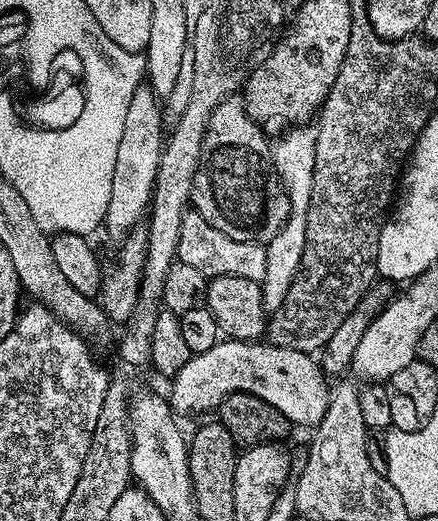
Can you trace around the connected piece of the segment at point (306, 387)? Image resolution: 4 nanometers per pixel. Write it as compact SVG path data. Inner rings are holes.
M220 339L213 350L196 352L181 366L181 370L170 381L169 403L172 412L180 417L191 416L194 412L218 409L221 401L234 392L253 394L261 402L269 402L293 426L299 424L307 430L325 418L329 399L328 377L320 361L315 360L304 349L282 348L270 342L248 342L245 340Z

